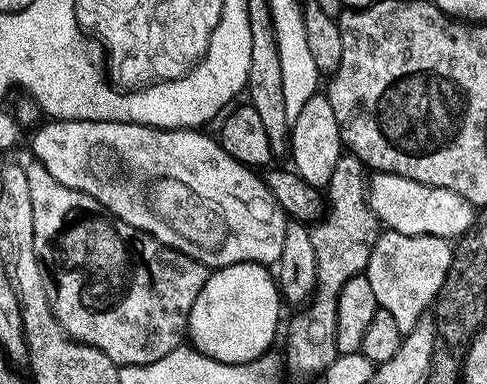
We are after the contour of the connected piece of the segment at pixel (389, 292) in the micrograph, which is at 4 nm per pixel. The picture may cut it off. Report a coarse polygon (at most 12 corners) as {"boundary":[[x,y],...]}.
{"boundary":[[384,230],[365,274],[403,336],[432,310],[452,244]]}

